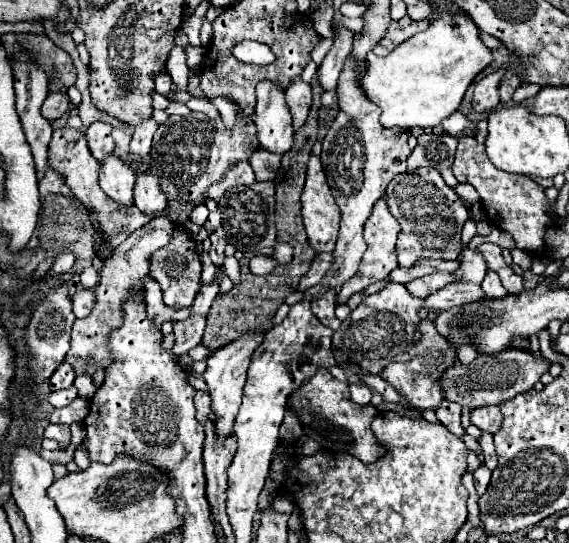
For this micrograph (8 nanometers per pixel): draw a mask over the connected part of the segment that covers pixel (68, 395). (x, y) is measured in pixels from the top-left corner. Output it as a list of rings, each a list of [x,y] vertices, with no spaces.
[[[70,387],[70,389],[64,389],[64,391],[50,393],[48,403],[50,403],[52,407],[66,407],[66,405],[70,405],[70,401],[74,401],[76,397],[78,397],[76,387]]]

